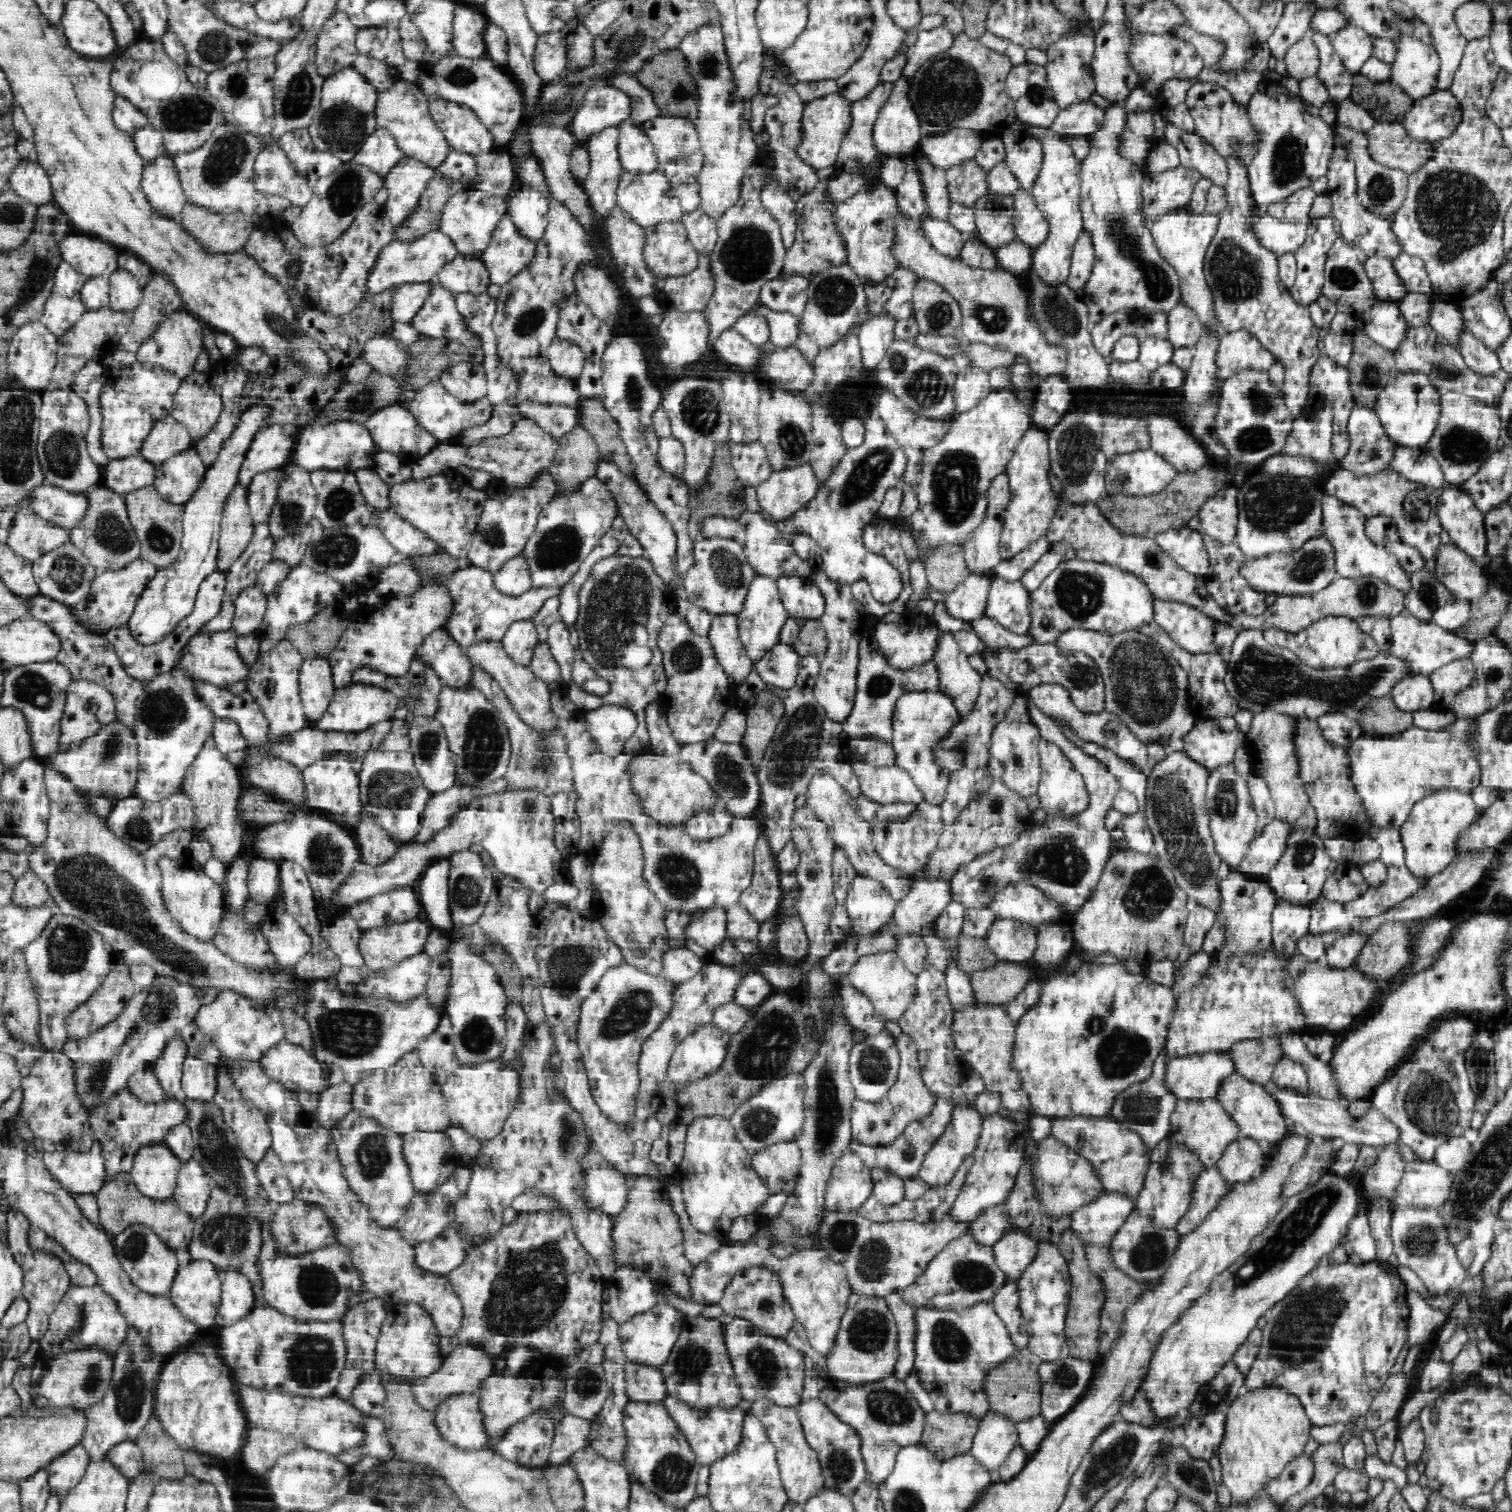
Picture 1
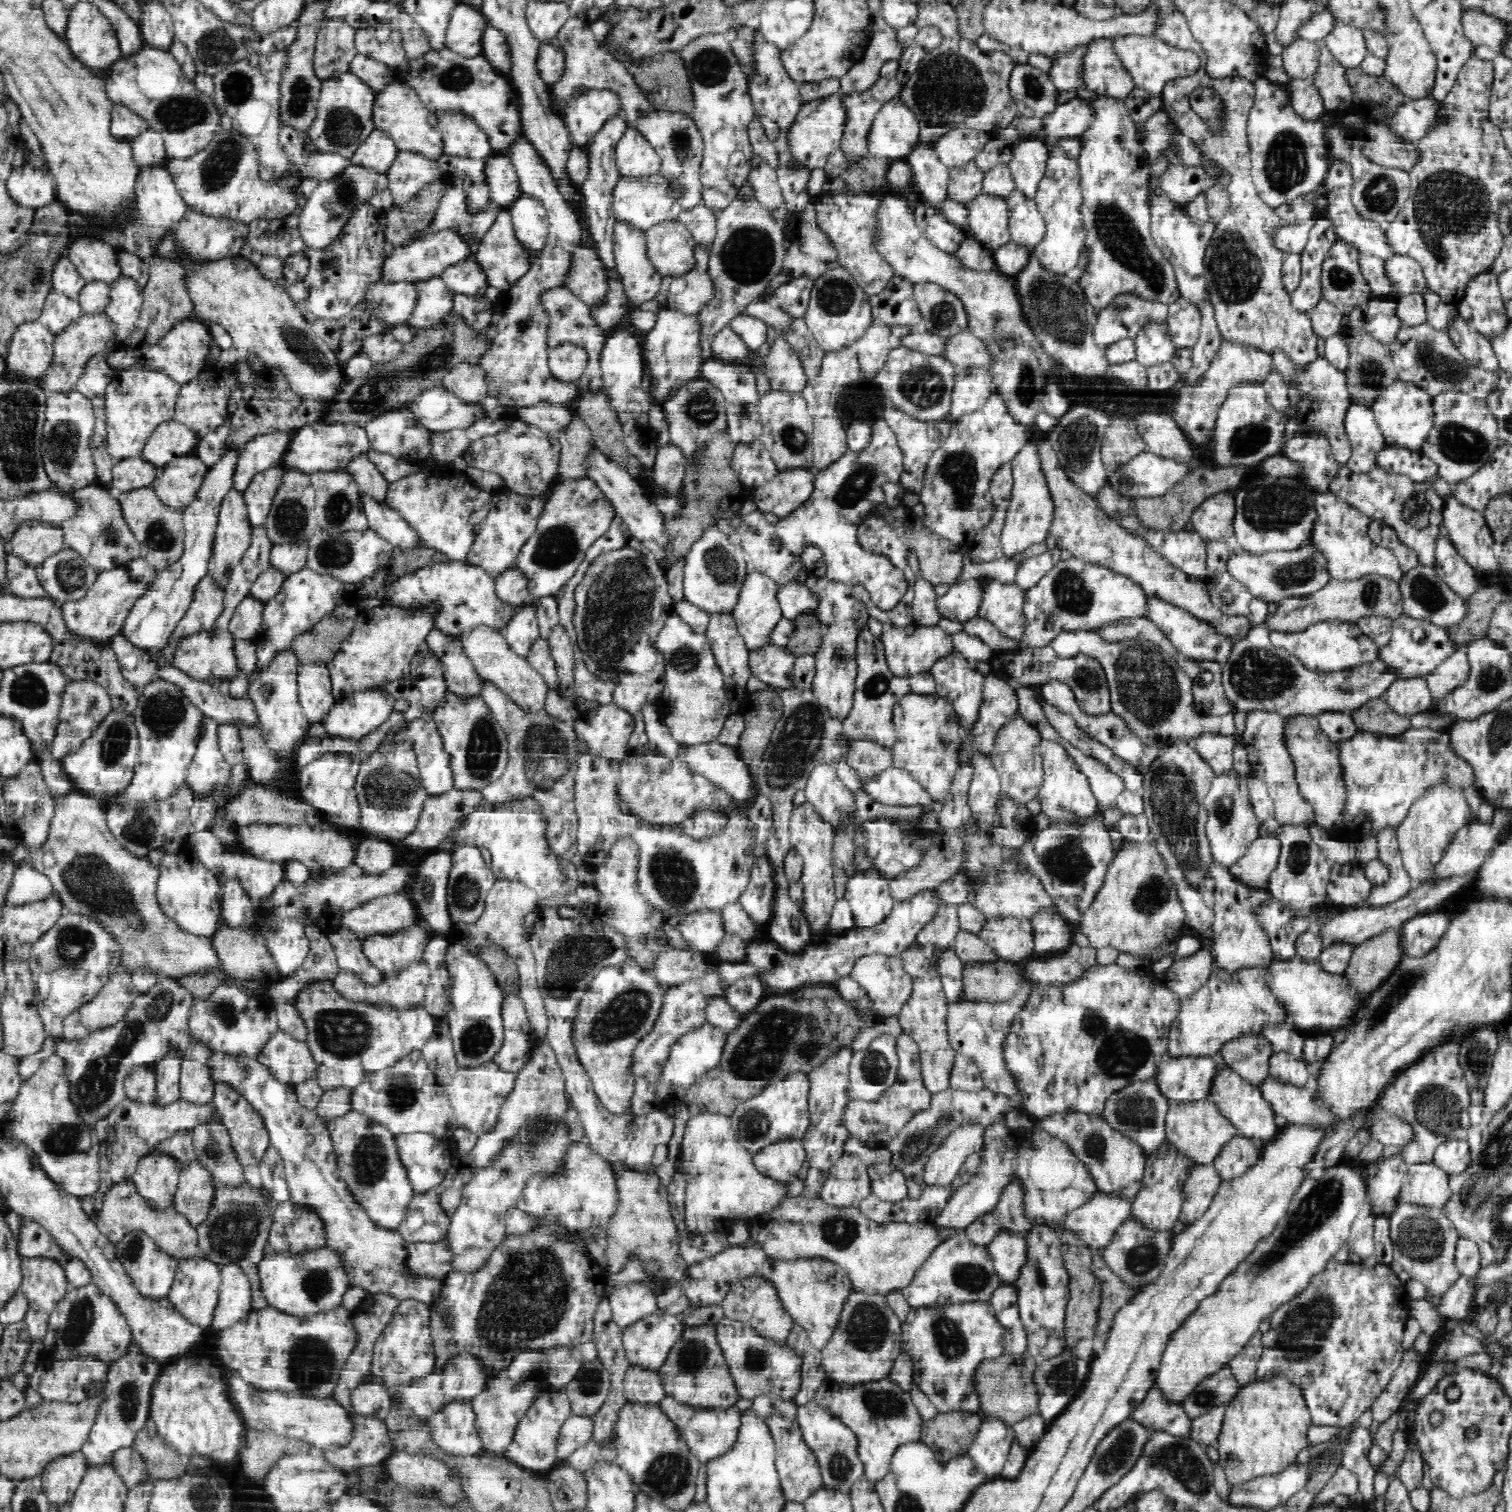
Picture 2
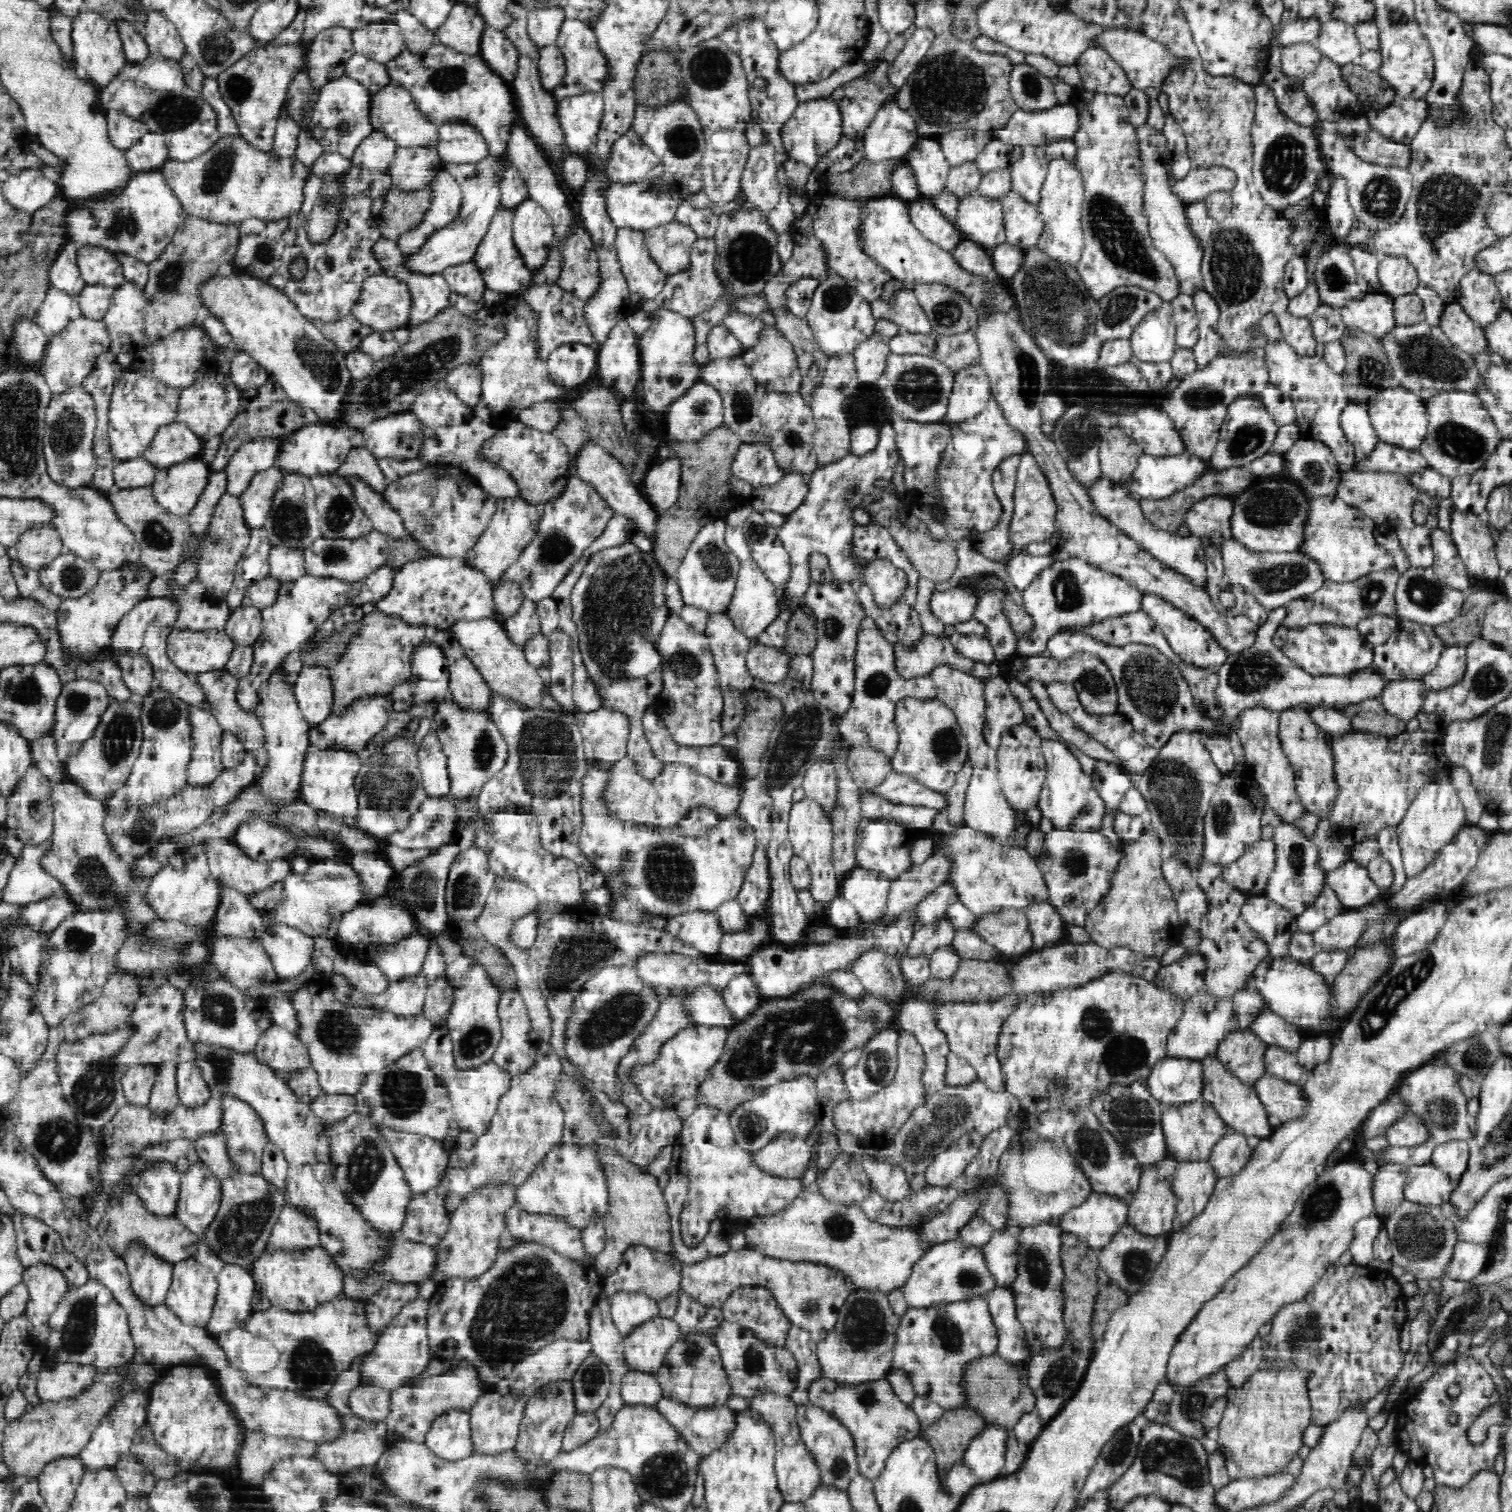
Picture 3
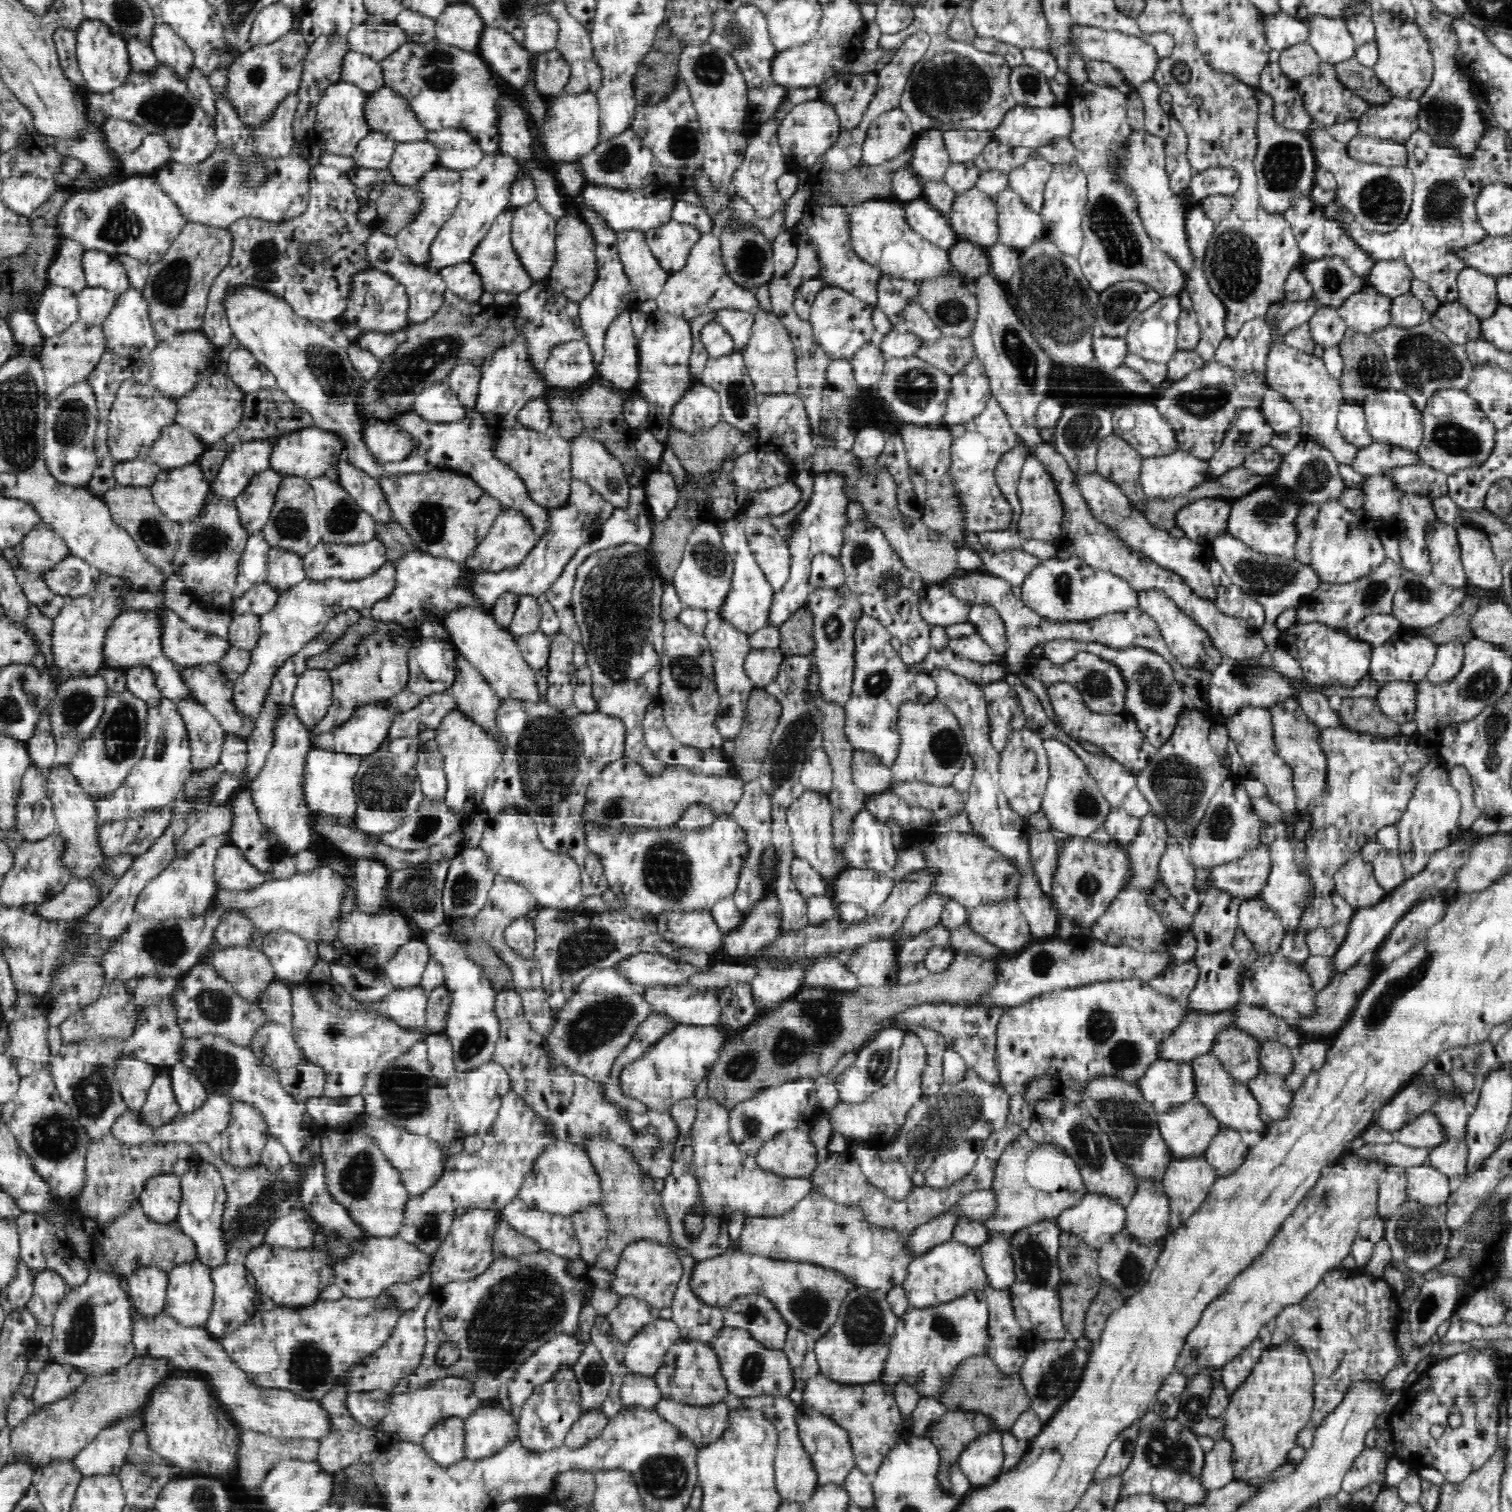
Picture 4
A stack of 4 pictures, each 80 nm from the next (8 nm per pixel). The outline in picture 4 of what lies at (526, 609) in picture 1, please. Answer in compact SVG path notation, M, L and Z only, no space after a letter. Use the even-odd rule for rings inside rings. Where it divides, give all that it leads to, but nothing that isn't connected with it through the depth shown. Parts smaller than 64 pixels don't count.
M419 549L406 551L393 560L396 589L391 596L379 601L370 610L372 619L377 622L398 622L405 628L418 630L426 622L441 624L448 616L450 610L461 606L482 605L474 601L472 593L468 591L468 585L462 585L462 579L468 574L466 567L459 566L447 558L436 558Z

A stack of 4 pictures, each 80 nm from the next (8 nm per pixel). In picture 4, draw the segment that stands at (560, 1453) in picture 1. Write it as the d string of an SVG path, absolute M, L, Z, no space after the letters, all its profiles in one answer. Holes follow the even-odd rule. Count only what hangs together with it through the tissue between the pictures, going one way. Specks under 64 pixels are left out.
M601 1409L583 1412L565 1436L564 1445L571 1449L578 1449L586 1446L590 1440L600 1438L600 1434L606 1428L609 1419L608 1415Z

